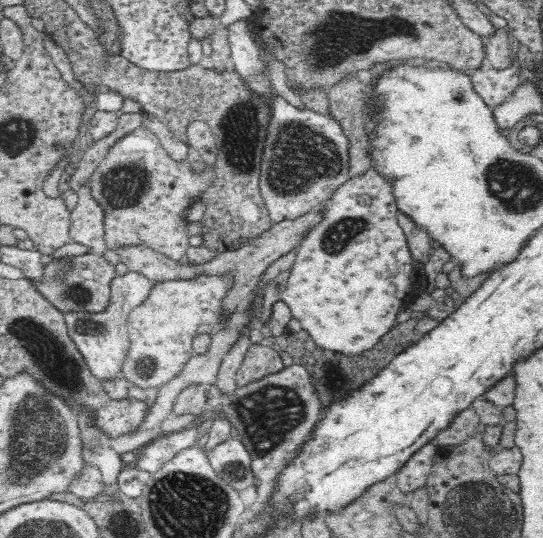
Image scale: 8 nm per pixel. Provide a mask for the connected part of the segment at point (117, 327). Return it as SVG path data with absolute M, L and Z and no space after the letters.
M130 270L125 275L119 275L111 281L110 298L103 312L93 313L65 313L62 318L67 322L67 330L83 355L92 374L103 384L116 381L123 375L123 365L127 361L130 351L130 339L128 338L129 315L131 310L141 305L149 295L155 281L137 271Z

